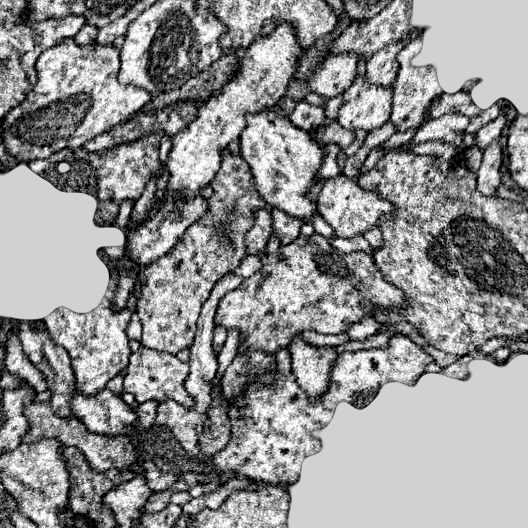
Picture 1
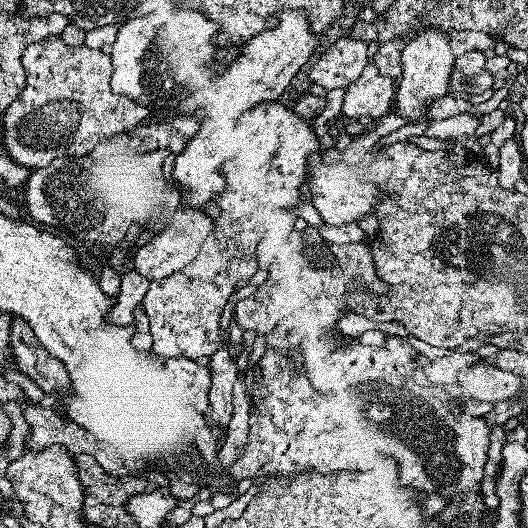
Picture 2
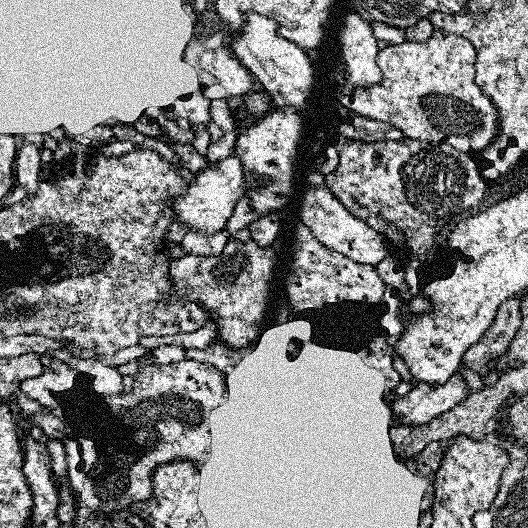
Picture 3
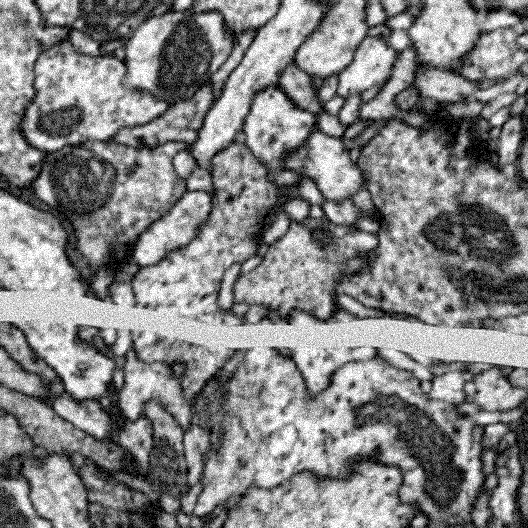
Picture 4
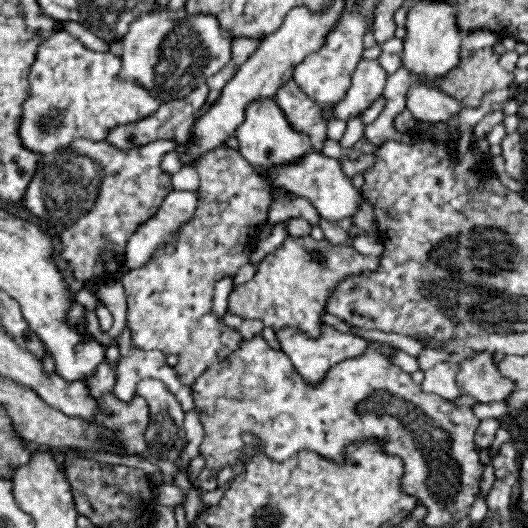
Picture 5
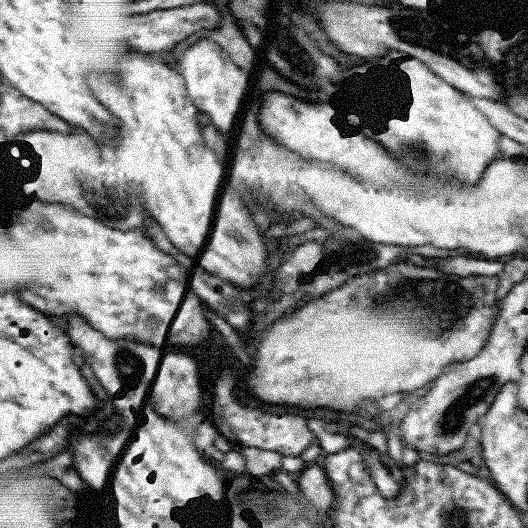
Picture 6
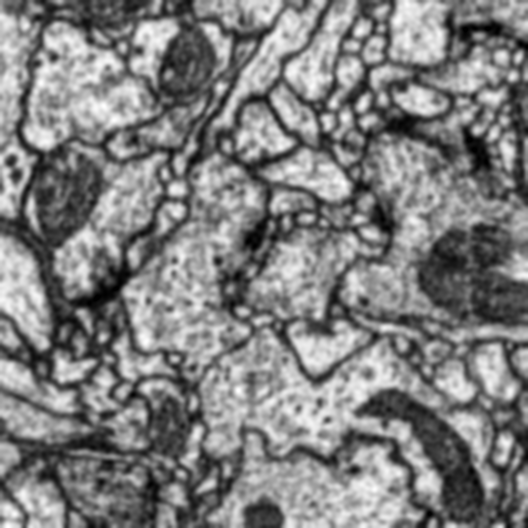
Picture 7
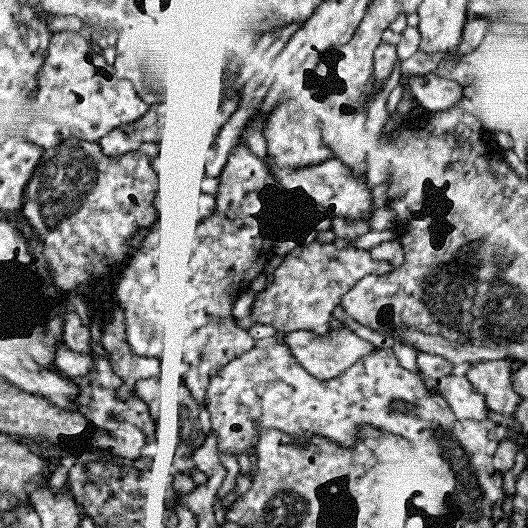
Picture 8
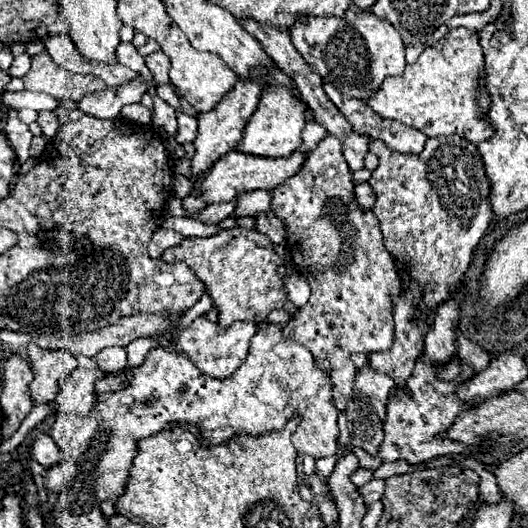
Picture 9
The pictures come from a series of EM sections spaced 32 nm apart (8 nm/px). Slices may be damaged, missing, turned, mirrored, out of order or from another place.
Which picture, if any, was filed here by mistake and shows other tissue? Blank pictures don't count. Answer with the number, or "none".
6

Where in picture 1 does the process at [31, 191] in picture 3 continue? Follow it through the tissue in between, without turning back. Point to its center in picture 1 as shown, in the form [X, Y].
[489, 175]

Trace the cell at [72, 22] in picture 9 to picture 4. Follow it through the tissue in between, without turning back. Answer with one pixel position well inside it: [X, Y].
[446, 32]

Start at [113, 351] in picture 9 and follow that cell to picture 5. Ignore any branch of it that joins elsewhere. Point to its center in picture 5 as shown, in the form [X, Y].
[429, 358]

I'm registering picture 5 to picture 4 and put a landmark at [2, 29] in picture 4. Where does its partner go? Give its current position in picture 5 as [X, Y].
[0, 19]

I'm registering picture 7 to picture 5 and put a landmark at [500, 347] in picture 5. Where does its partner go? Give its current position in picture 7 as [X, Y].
[508, 336]

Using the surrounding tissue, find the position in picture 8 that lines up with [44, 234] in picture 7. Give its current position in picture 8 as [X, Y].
[40, 218]

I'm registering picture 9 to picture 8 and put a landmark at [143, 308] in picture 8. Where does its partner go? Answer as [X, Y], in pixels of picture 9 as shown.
[378, 302]

